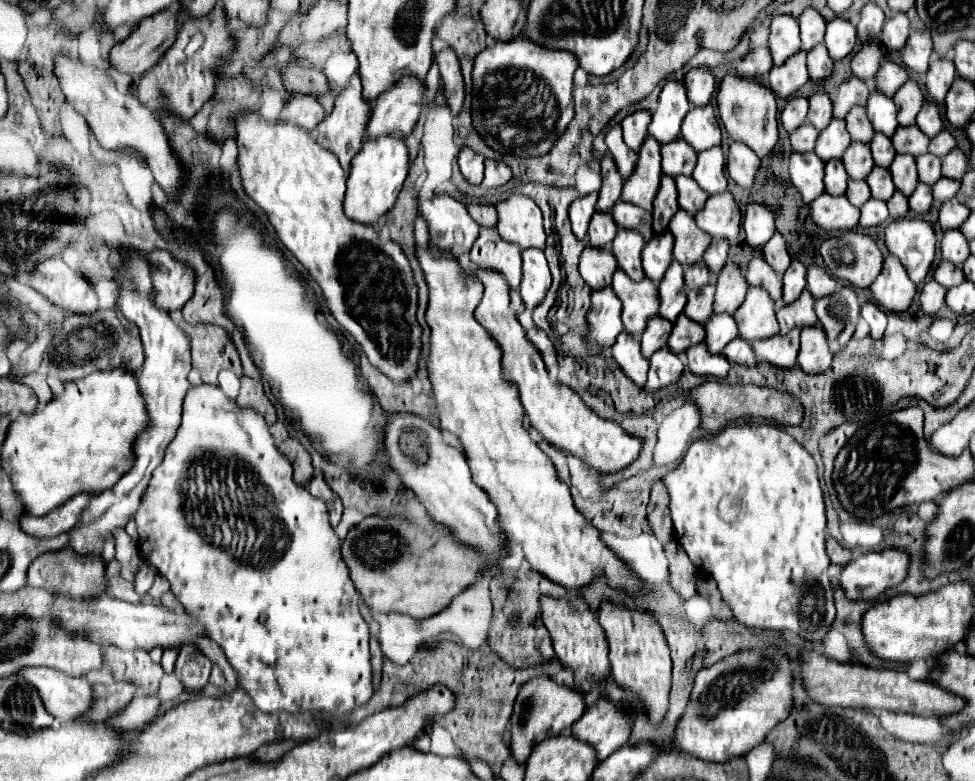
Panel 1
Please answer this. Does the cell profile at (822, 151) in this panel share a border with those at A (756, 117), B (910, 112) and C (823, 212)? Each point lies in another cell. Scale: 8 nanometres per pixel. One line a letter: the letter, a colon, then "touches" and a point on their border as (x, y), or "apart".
A: apart
B: apart
C: apart

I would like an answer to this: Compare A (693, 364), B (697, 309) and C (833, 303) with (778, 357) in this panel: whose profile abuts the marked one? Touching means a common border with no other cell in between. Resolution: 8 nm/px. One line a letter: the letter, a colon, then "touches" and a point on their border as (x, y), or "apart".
A: apart
B: apart
C: apart

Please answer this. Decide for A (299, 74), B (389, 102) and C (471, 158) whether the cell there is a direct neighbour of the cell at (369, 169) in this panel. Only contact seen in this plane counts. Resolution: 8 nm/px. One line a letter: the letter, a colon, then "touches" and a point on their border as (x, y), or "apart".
A: apart
B: touches (385, 135)
C: apart

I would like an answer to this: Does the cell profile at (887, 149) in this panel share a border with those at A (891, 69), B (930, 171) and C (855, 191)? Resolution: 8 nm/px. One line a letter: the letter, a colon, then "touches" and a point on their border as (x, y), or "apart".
A: apart
B: apart
C: apart

